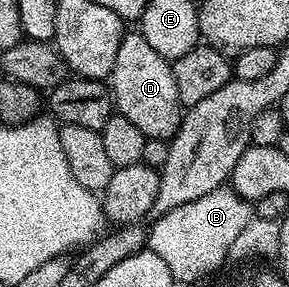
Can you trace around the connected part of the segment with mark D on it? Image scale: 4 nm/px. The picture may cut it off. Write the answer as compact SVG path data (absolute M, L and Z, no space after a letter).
M125 31L118 46L118 58L114 58L110 91L115 111L130 118L130 122L142 130L145 138L171 141L180 129L182 105L178 98L178 86L174 83L172 65L162 58L162 54L158 54L158 50L154 50L154 46L139 31Z

